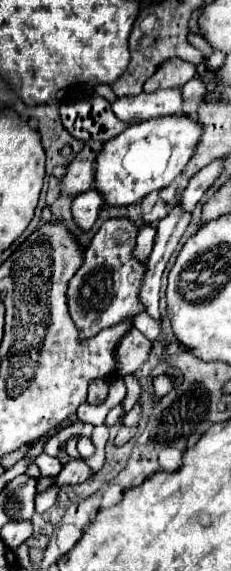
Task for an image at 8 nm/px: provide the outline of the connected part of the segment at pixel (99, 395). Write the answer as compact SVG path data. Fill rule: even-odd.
M95 379L91 385L89 385L89 397L87 397L87 403L89 405L99 405L101 401L105 401L107 397L107 383L103 379Z

